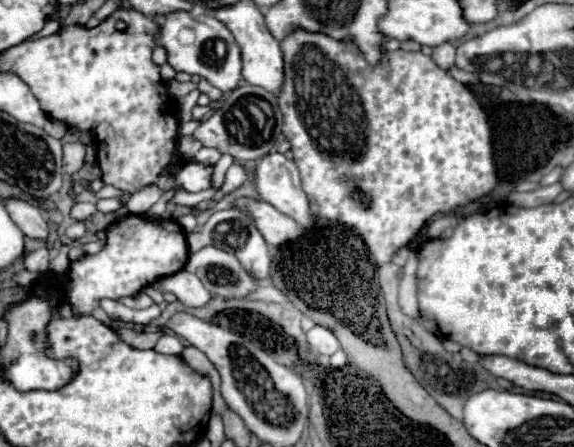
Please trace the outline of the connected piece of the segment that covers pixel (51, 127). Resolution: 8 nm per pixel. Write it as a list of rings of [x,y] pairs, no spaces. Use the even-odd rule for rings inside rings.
[[[50,119],[50,121],[44,125],[44,131],[48,131],[48,135],[52,135],[52,137],[56,137],[56,139],[62,139],[64,133],[68,131],[68,127],[66,127],[64,123],[60,123],[60,121]]]

